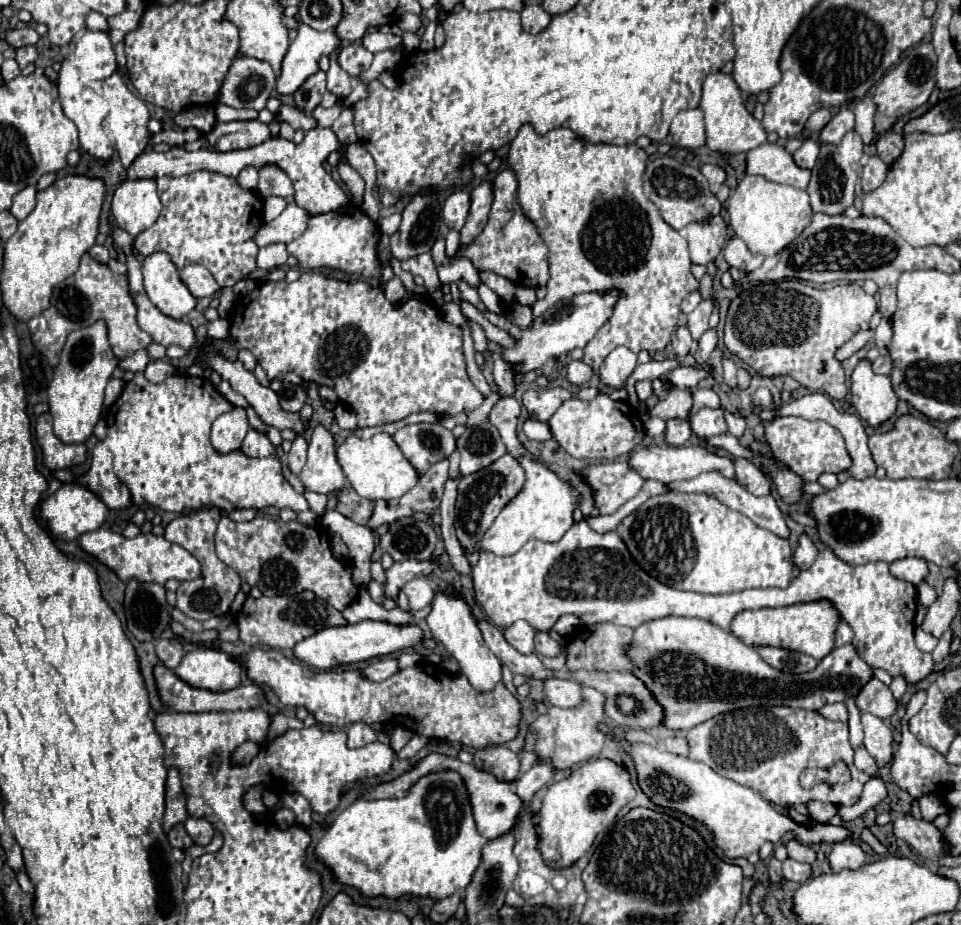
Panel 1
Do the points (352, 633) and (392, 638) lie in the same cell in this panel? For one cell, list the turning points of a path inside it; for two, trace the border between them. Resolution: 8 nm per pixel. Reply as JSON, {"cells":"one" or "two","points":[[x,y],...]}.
{"cells":"one","points":[[372,635]]}

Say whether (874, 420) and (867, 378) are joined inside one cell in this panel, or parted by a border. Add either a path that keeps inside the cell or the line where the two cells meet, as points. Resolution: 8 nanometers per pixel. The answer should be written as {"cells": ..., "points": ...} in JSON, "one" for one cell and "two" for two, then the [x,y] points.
{"cells":"one","points":[[873,407]]}

